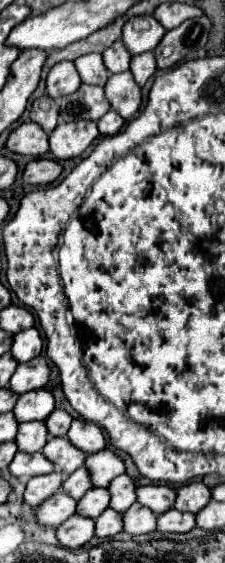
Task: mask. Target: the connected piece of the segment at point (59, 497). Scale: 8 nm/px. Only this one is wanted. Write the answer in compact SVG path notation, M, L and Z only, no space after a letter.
M63 490L55 492L55 496L49 496L43 504L35 508L35 522L41 528L57 528L61 526L69 516L75 514L75 500L67 496Z

